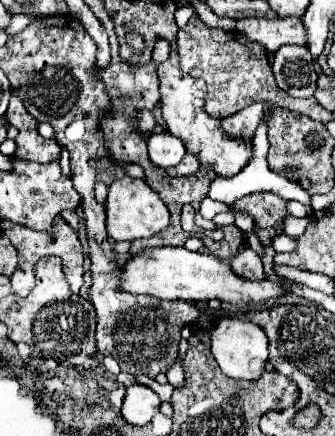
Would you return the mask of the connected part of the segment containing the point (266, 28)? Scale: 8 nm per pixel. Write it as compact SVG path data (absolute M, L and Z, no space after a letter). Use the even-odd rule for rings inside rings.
M243 18L237 20L237 32L265 46L269 52L277 52L285 44L305 46L307 42L301 18Z

